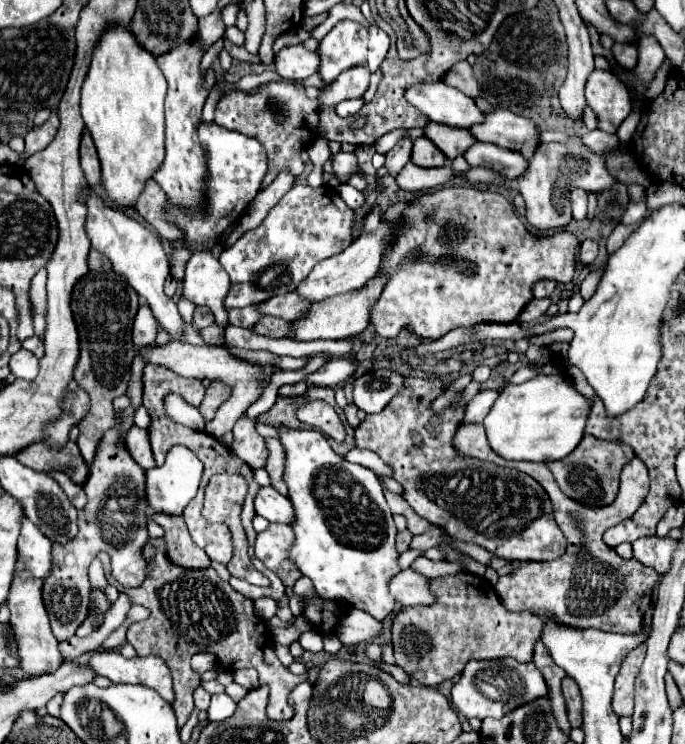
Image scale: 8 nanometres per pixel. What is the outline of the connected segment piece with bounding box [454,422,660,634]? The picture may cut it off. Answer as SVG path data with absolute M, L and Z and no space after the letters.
M474 422L462 424L456 432L454 446L464 456L488 460L498 466L516 468L532 476L536 482L540 482L540 486L550 496L554 518L562 528L564 536L568 538L568 548L562 558L552 562L526 562L514 574L502 576L494 586L502 604L512 612L528 610L540 620L550 618L554 622L560 622L562 626L596 628L596 630L620 632L620 634L638 632L642 626L644 612L650 606L652 592L660 582L660 574L656 574L656 570L652 568L640 566L640 562L634 558L632 560L620 558L612 548L608 548L602 542L602 534L610 526L616 526L620 520L630 518L644 502L648 494L648 484L650 484L644 462L634 458L622 468L620 492L610 506L588 508L562 494L562 490L556 486L556 480L552 478L552 472L544 462L508 462L496 456L494 450L488 446L482 424L474 424Z

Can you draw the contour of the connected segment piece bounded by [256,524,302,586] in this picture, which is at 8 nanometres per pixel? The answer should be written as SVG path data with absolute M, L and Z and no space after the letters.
M270 524L270 528L258 534L256 540L256 558L260 558L266 568L276 572L276 576L286 584L294 586L302 576L294 562L288 558L288 550L292 548L292 528L286 524Z

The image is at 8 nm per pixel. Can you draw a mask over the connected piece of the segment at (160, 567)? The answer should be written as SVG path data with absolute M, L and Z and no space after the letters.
M154 538L144 548L144 558L148 562L148 574L140 588L124 590L132 604L146 606L150 610L148 620L136 622L128 628L128 642L134 646L138 656L160 656L172 670L176 700L172 708L178 718L178 728L182 728L194 708L192 692L200 686L200 676L190 668L190 658L198 652L208 652L216 656L220 670L234 672L238 668L256 668L260 674L260 684L270 686L270 720L290 720L294 708L288 702L288 694L296 684L304 682L306 674L292 674L274 654L274 646L268 642L268 624L254 612L254 602L238 594L226 580L222 580L214 568L204 570L182 570L172 564L164 540Z

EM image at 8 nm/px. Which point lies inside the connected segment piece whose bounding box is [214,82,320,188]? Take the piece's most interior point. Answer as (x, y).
(277, 113)

